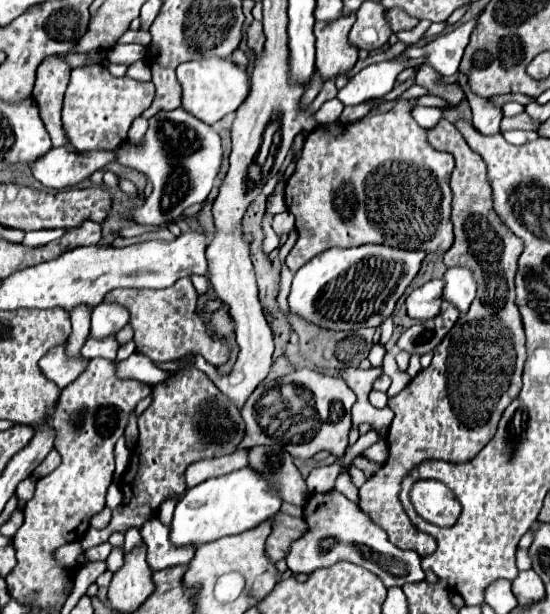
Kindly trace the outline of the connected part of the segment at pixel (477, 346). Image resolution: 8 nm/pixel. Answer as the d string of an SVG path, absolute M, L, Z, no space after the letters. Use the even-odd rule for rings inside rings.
M444 118L432 128L426 130L428 142L436 150L450 152L456 158L456 168L450 178L450 190L452 190L452 224L454 224L454 244L452 248L444 254L444 264L446 268L454 266L468 266L472 270L472 276L478 284L476 298L466 314L458 318L450 334L436 346L432 364L418 372L412 382L394 398L388 400L388 408L396 414L388 434L388 460L386 464L360 488L360 510L374 522L378 524L390 538L392 544L398 548L408 548L418 552L420 556L430 554L432 548L436 548L436 542L428 536L418 532L410 518L406 516L398 490L400 490L400 478L408 472L408 468L418 466L422 460L444 460L444 462L468 462L472 460L494 436L498 420L504 412L504 408L512 402L512 398L518 396L520 386L522 386L522 366L526 360L526 350L524 350L524 328L522 328L522 318L518 312L518 306L514 302L514 274L516 274L516 262L522 250L520 238L516 238L508 226L502 224L498 214L492 208L492 190L486 178L486 166L484 160L472 151L464 140L462 134L450 126Z

